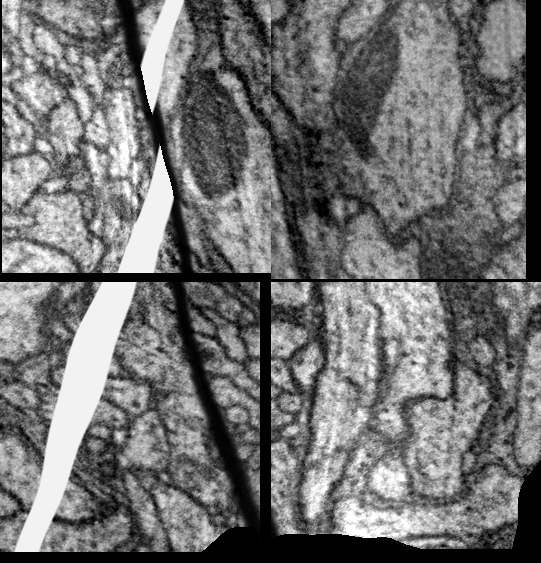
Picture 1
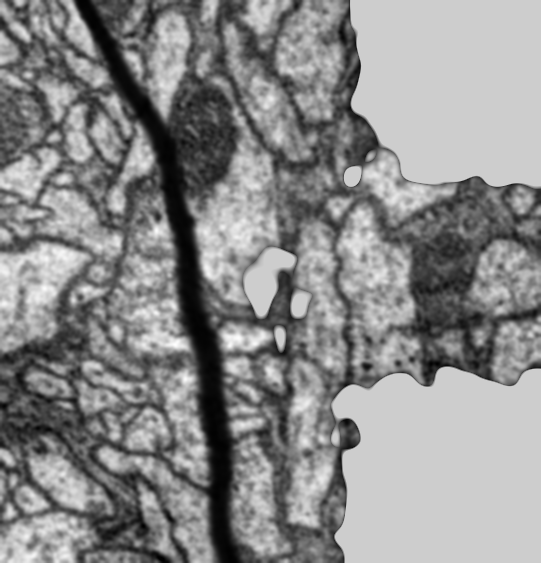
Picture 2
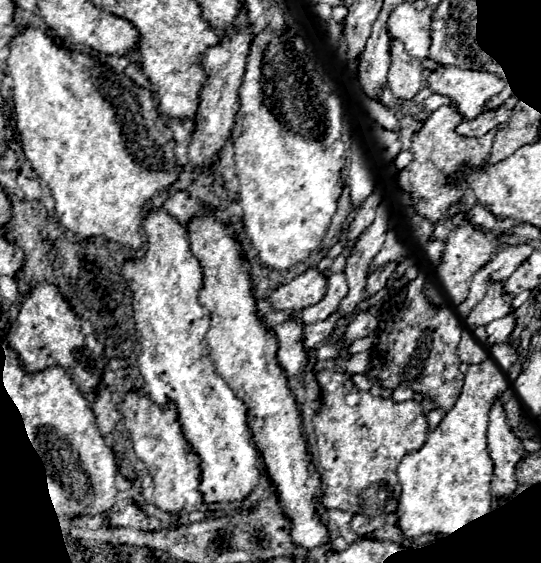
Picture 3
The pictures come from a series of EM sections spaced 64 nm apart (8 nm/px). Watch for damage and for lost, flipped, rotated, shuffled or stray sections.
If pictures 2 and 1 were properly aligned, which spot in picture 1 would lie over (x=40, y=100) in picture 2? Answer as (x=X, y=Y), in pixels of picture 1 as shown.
(x=18, y=109)

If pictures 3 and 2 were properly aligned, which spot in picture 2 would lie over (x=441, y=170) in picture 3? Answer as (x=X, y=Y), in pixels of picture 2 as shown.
(x=75, y=248)

